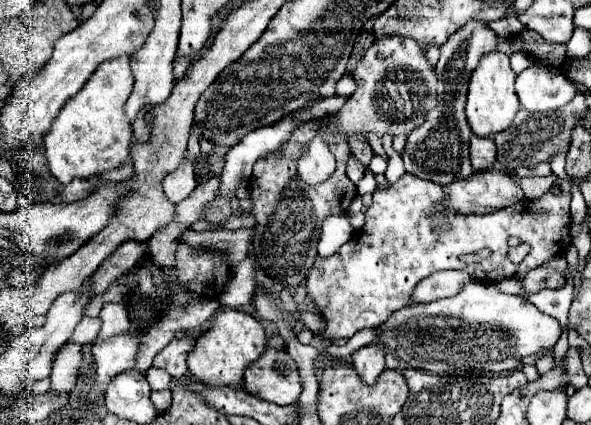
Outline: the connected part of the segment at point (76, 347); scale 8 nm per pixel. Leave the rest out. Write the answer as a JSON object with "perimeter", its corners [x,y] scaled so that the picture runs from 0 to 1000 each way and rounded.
{"perimeter":[[[112,805],[88,859],[85,915],[90,927],[100,927],[108,918],[122,918],[132,899],[132,875],[139,861],[139,814],[129,805]]]}

